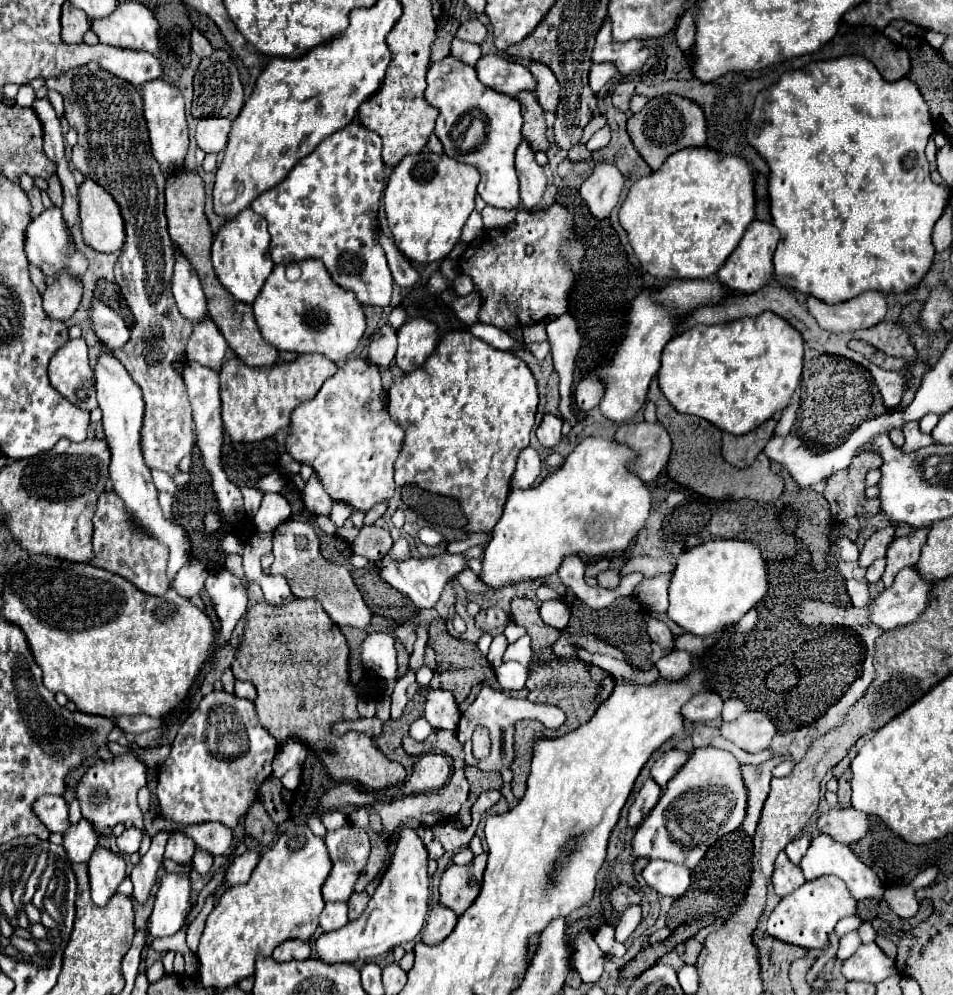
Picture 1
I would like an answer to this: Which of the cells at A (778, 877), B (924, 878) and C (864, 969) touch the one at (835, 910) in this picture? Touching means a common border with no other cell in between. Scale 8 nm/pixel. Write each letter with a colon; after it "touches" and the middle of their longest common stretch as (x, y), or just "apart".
A: touches (793, 890)
B: apart
C: apart

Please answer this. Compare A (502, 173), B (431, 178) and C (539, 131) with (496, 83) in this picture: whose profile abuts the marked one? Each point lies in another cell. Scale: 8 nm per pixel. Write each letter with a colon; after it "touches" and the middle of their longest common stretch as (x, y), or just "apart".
A: touches (489, 86)
B: apart
C: touches (523, 91)

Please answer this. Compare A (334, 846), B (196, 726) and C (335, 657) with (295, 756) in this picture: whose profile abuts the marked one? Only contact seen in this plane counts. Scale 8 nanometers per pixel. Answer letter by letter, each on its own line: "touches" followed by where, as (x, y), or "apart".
A: apart
B: touches (273, 760)
C: touches (298, 742)

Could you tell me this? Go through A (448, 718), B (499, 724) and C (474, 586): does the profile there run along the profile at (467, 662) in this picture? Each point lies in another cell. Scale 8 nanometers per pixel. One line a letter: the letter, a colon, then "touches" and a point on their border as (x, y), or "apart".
A: touches (450, 692)
B: touches (477, 694)
C: apart

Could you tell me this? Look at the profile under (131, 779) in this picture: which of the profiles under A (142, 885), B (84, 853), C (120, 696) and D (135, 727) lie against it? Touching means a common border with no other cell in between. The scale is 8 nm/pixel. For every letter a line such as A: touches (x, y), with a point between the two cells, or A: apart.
A: touches (148, 848)
B: touches (91, 826)
C: apart
D: apart

